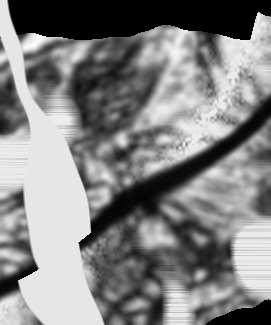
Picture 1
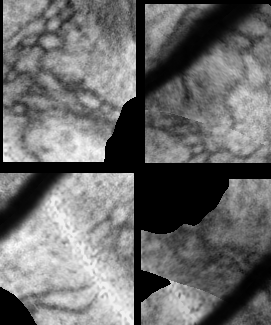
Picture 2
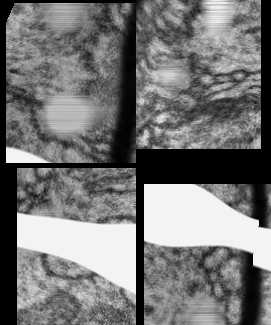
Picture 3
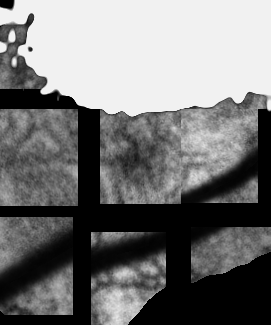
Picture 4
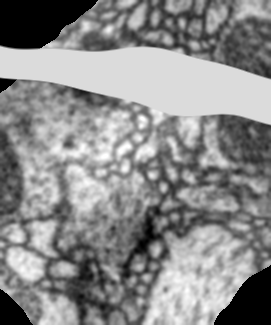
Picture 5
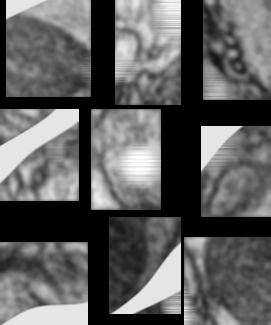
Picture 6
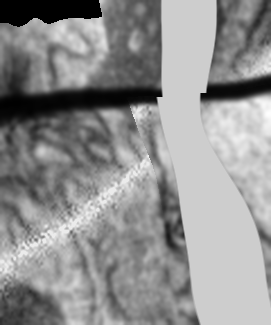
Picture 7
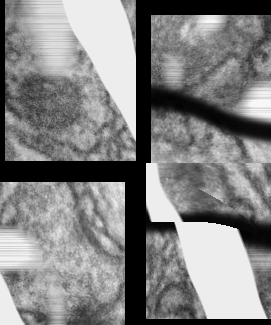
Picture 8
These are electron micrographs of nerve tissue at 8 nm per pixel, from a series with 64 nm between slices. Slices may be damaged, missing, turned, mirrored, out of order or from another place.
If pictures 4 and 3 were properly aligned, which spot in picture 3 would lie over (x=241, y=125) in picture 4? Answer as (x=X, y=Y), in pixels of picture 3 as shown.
(x=115, y=200)

